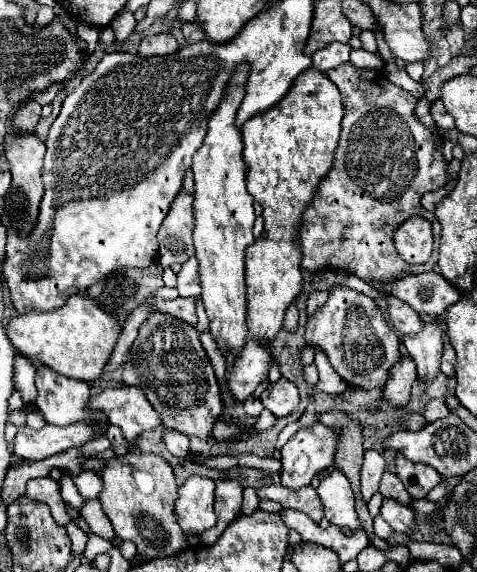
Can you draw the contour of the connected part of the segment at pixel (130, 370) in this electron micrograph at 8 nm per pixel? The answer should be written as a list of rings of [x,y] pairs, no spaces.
[[[151,311],[141,323],[139,335],[123,365],[123,385],[139,387],[165,427],[187,437],[197,435],[201,439],[211,439],[211,429],[219,419],[223,401],[213,365],[201,347],[195,327],[167,313]]]

